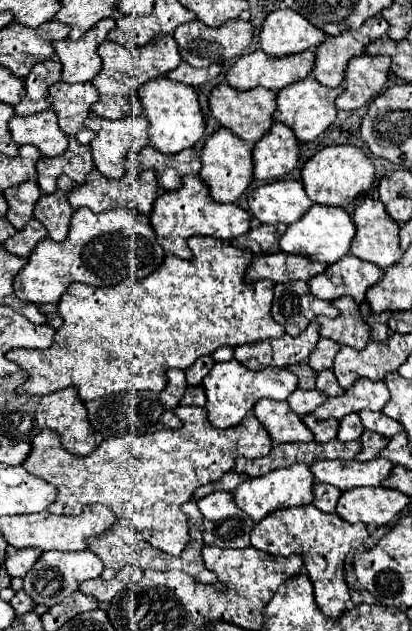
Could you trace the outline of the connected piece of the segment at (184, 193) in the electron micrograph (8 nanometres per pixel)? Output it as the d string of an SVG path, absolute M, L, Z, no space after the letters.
M184 175L182 177L182 187L178 191L164 191L150 213L150 225L156 233L158 245L166 251L172 253L180 259L190 259L192 251L186 245L186 239L192 235L202 235L202 237L214 237L222 241L230 241L234 237L240 237L248 233L250 229L250 213L234 203L214 203L208 197L206 187L202 185L198 175Z

